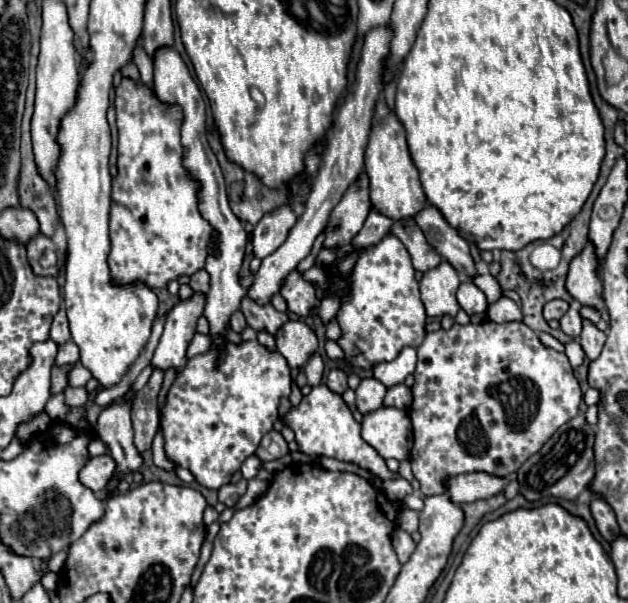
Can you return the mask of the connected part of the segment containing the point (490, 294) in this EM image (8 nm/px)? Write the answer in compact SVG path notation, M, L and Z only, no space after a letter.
M488 273L488 275L474 275L474 277L472 277L472 283L474 283L478 289L484 291L484 295L486 295L486 299L488 299L490 303L494 303L496 299L500 299L500 295L502 295L502 289L500 289L496 277L492 277L490 273Z

